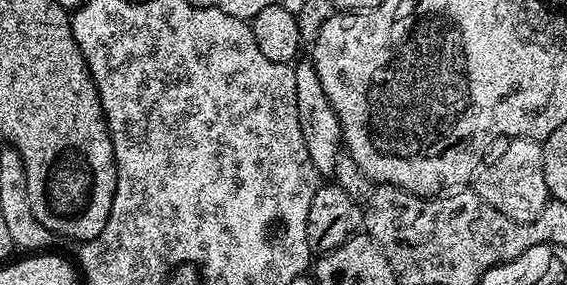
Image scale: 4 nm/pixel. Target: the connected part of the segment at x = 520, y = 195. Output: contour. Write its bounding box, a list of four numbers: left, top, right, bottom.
[471,138,551,222]

